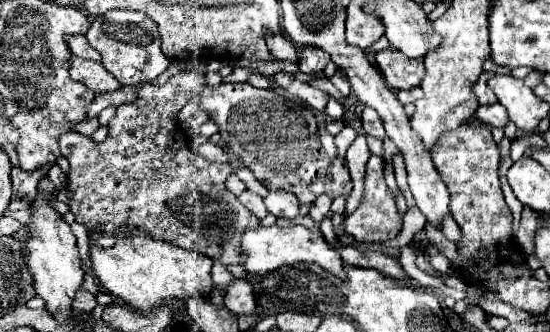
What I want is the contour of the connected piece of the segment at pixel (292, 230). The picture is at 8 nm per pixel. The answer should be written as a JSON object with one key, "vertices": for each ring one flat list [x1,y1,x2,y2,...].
{"vertices":[[272,225,272,227,258,227,254,231,246,231,246,235,242,237,242,249,244,249,244,269,248,273,266,275,266,273,276,273,280,267,290,267,296,263,316,263,322,269,336,275,338,279,342,281,346,279,340,253,324,241,324,235,320,231,310,231,302,225,284,227,284,229]]}

